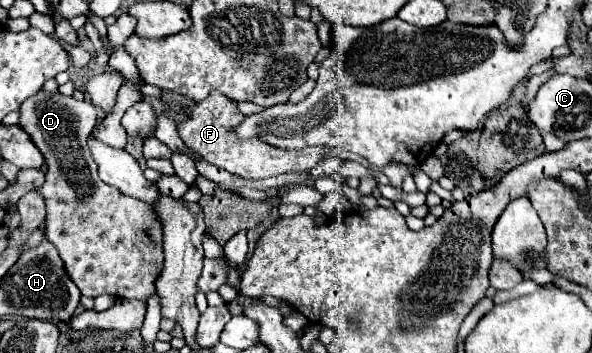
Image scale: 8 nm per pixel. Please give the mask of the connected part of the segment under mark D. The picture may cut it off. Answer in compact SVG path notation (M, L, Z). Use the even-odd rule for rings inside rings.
M38 90L20 106L18 126L32 138L46 160L46 182L38 188L48 208L46 238L56 246L64 270L84 296L110 294L118 298L148 300L154 292L154 282L162 270L162 228L156 222L154 210L136 198L120 194L98 178L96 162L88 148L88 138L96 126L96 108L88 100L76 100L62 92Z

